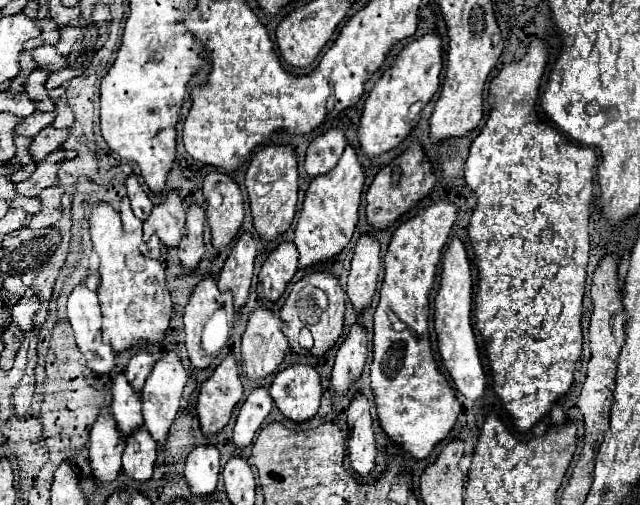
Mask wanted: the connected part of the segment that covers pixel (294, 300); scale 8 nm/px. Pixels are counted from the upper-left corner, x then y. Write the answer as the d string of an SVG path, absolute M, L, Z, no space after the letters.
M327 271L311 273L305 279L301 279L299 283L293 285L293 289L291 289L291 293L285 301L285 307L279 311L279 317L283 321L281 331L289 339L291 351L299 353L299 345L297 345L299 331L307 325L307 319L315 319L313 321L315 325L309 325L309 331L315 339L311 355L313 357L323 357L337 343L337 339L343 333L343 313L345 313L345 293L343 293L339 281L337 281L337 277L333 273L327 273Z

